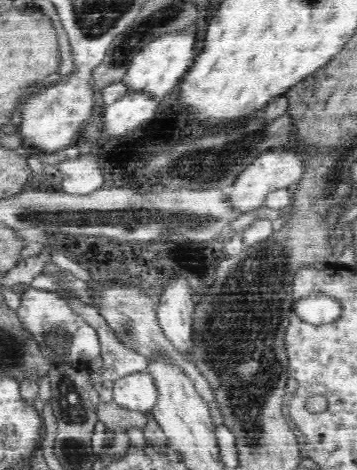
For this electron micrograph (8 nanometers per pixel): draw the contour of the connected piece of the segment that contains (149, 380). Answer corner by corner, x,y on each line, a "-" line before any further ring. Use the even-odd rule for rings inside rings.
147,370
116,379
113,385
113,402
124,410
152,411
158,399
153,375

